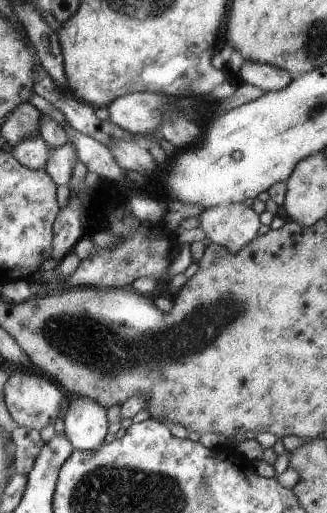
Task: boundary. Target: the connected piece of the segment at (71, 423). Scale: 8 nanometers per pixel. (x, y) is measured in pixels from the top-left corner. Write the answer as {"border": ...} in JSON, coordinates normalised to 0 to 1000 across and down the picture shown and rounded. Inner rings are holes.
{"border":[[[263,772],[208,784],[193,815],[196,852],[226,877],[281,879],[318,856],[330,836],[324,795]]]}

